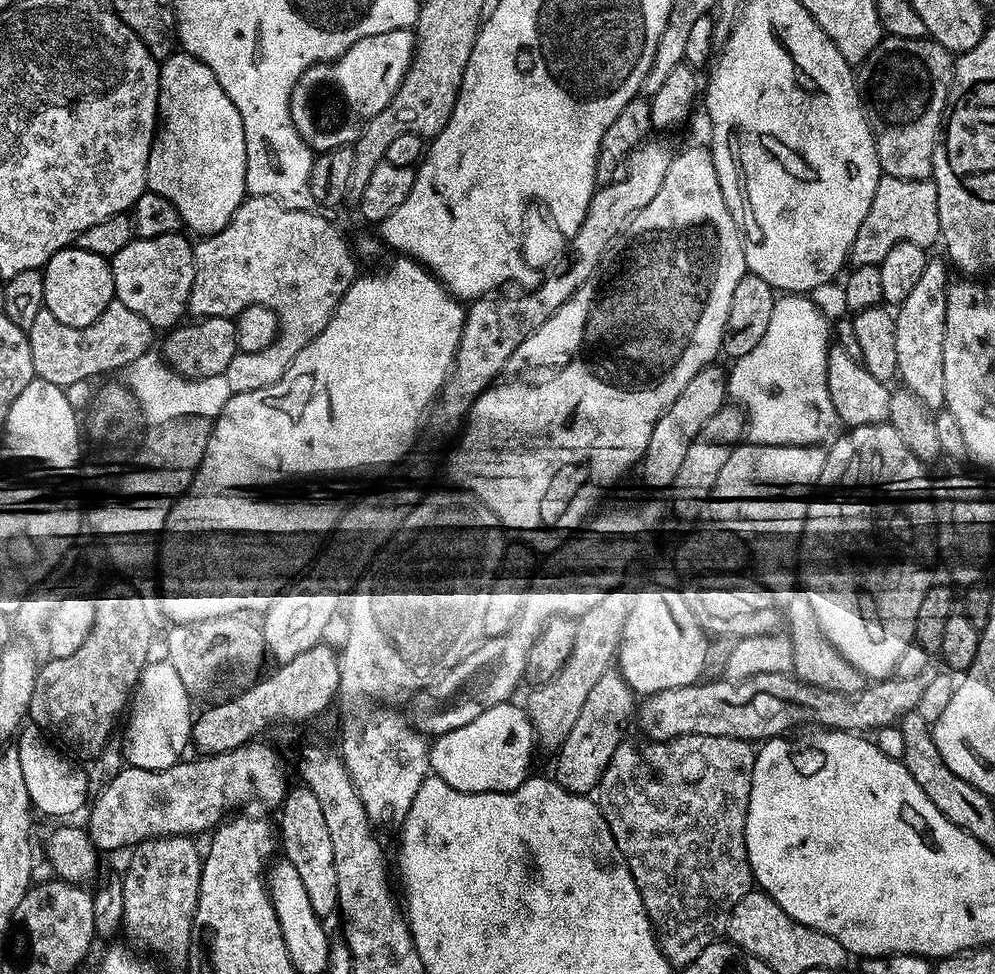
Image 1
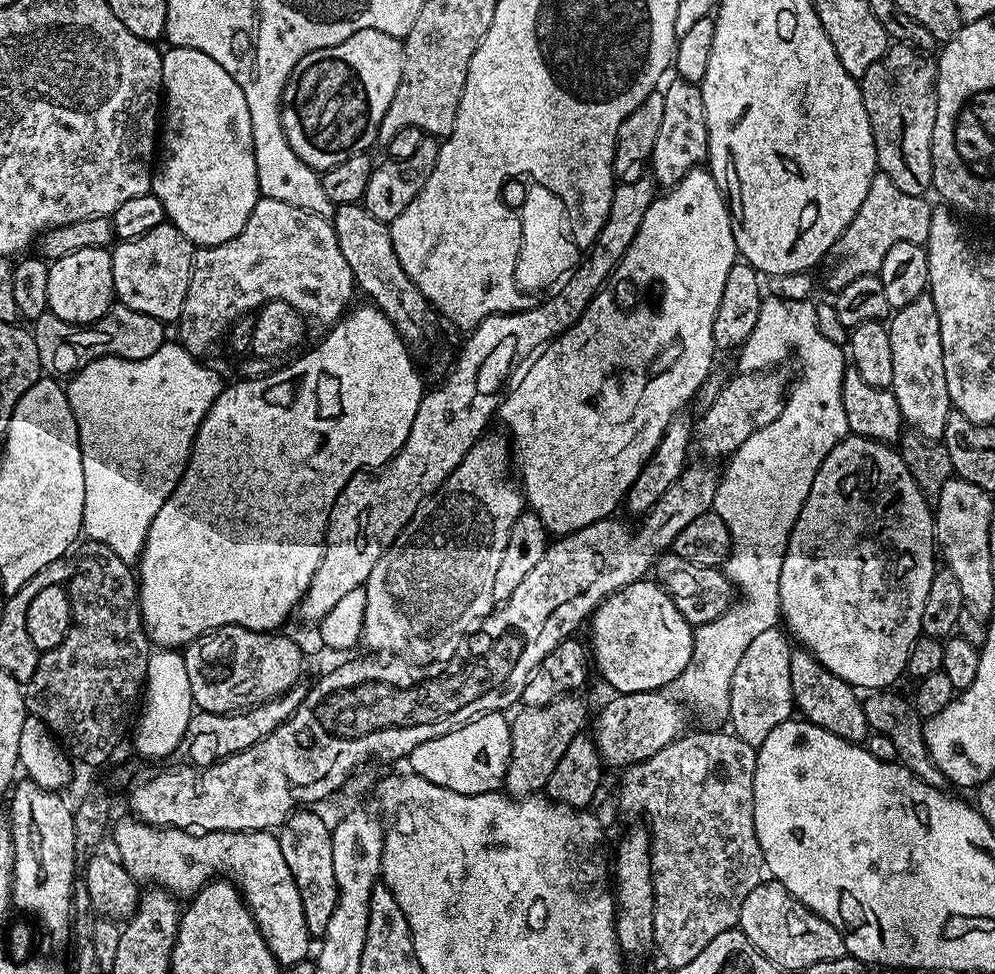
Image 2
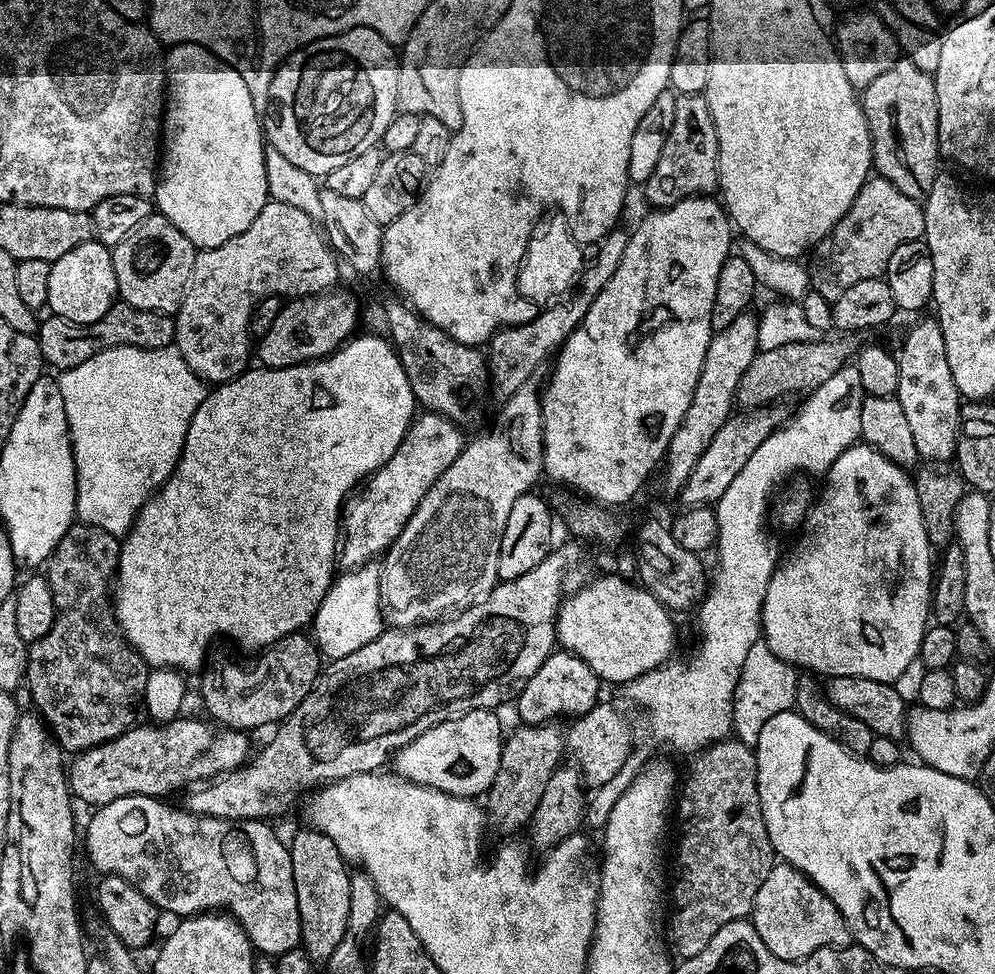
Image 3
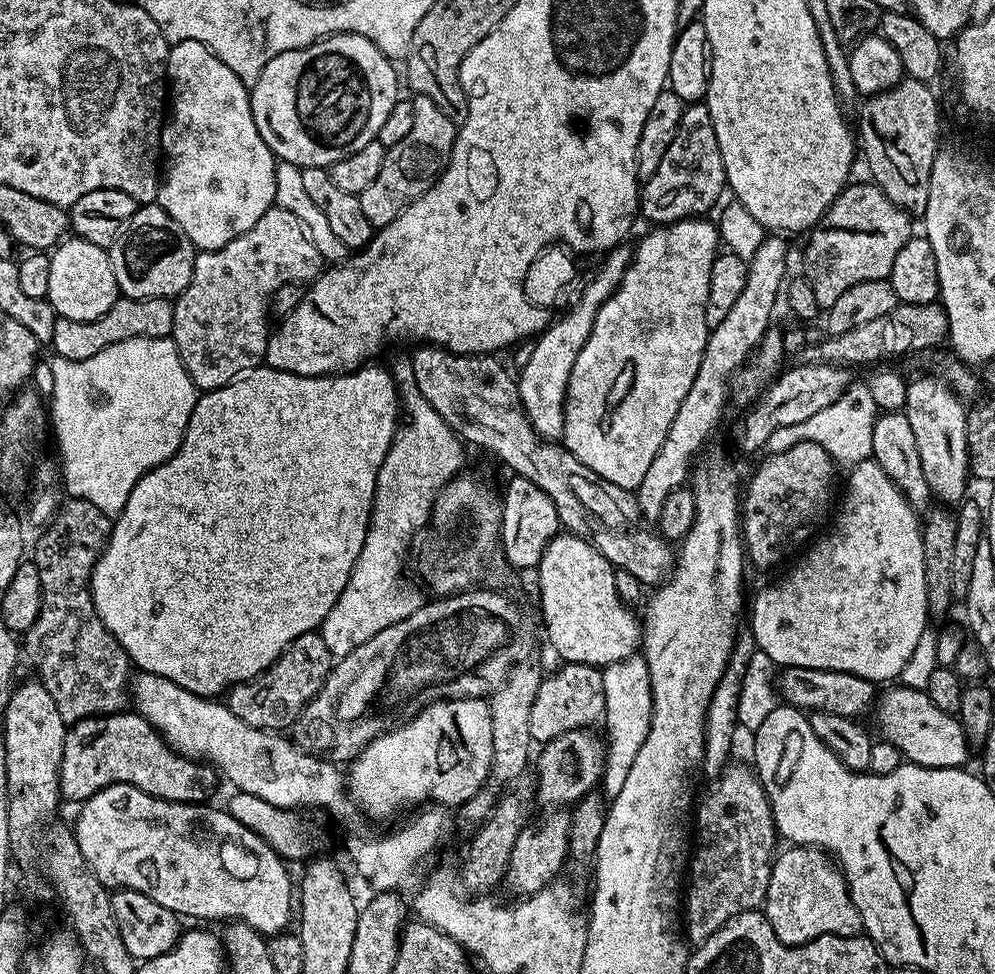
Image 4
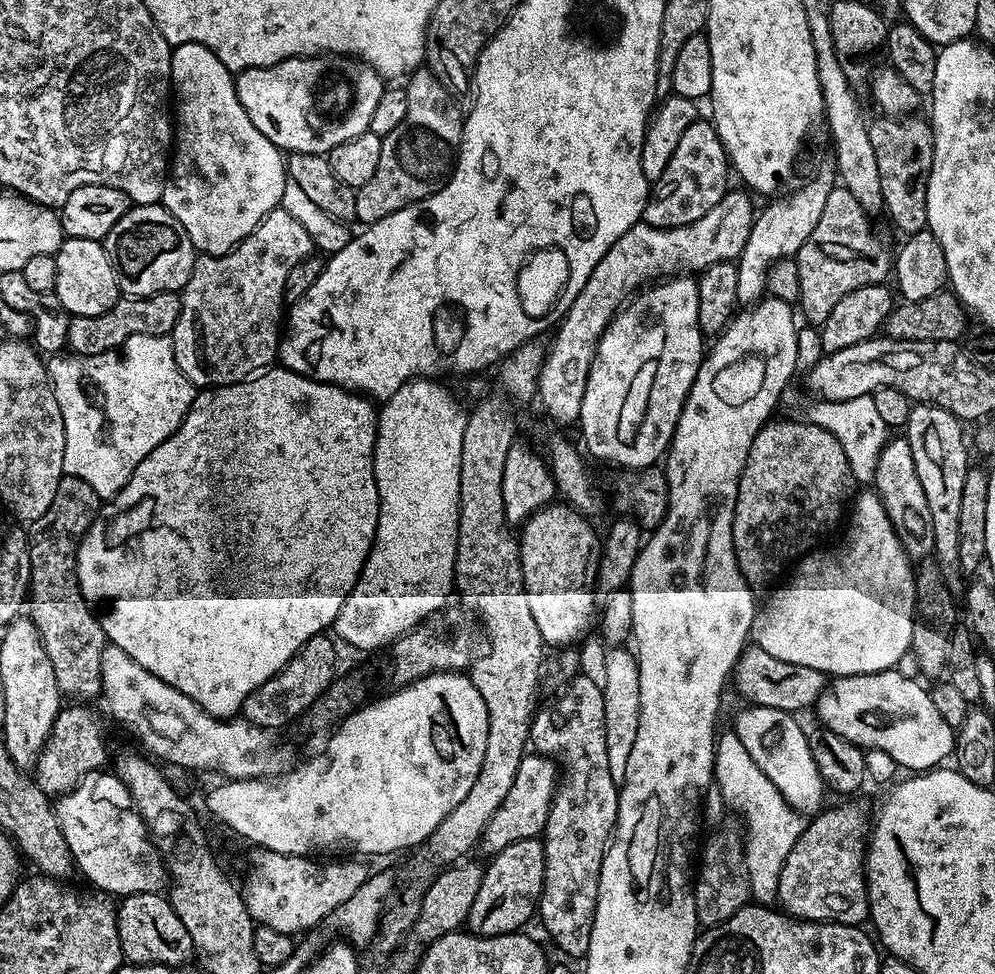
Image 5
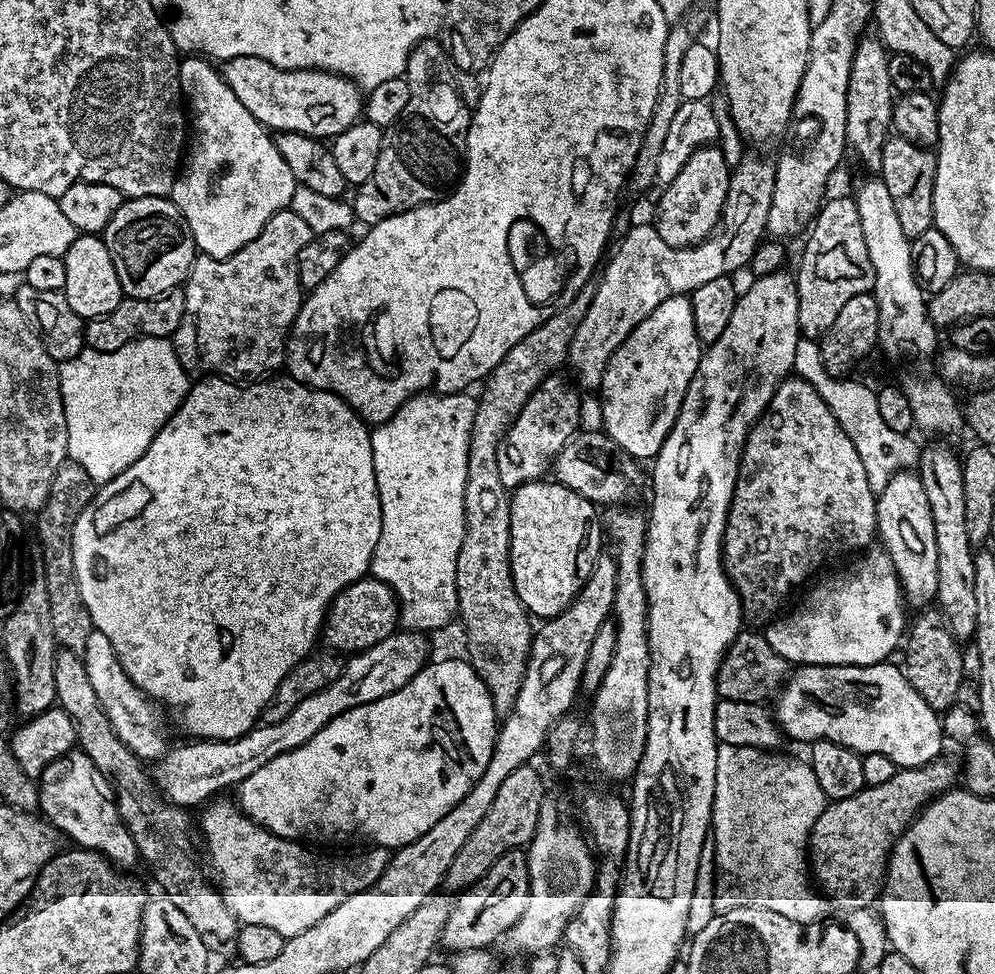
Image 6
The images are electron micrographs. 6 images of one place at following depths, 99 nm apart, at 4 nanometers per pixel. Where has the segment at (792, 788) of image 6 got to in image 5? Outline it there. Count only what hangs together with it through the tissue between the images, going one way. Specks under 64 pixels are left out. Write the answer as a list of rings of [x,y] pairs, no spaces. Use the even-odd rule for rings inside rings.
[[[723,731],[717,739],[714,778],[716,782],[707,788],[702,801],[703,823],[710,828],[721,827],[725,823],[726,802],[742,814],[746,822],[744,860],[751,897],[757,903],[773,903],[777,899],[782,866],[804,830],[805,819],[782,798],[770,778],[759,770],[735,731]]]

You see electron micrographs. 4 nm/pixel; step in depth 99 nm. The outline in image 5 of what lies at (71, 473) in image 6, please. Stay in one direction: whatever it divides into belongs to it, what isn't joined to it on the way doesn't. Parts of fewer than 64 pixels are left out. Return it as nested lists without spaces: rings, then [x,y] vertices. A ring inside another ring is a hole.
[[[64,476],[58,482],[54,502],[42,518],[27,525],[30,542],[30,618],[50,654],[54,678],[58,678],[61,697],[72,702],[90,702],[101,695],[102,650],[106,637],[100,619],[86,602],[80,589],[76,563],[78,550],[88,527],[101,515],[102,501],[82,478]]]

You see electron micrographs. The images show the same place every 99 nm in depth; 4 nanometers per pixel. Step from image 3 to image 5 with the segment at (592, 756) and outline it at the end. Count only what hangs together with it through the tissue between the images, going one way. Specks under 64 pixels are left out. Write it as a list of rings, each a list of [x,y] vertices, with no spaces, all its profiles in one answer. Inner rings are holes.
[[[526,754],[522,762],[518,762],[518,774],[514,774],[514,783],[502,806],[494,813],[494,818],[486,826],[480,836],[479,851],[485,852],[485,857],[491,858],[506,850],[514,842],[537,839],[546,826],[546,818],[550,814],[552,799],[556,797],[558,787],[558,765],[550,756]]]

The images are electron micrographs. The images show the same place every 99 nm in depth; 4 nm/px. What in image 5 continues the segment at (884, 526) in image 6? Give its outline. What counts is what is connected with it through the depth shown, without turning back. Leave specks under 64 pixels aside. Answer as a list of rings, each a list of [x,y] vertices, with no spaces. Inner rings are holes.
[[[896,434],[884,443],[882,454],[878,454],[878,466],[874,490],[882,498],[882,506],[886,506],[886,514],[890,514],[890,522],[906,550],[913,558],[928,558],[935,553],[934,521],[930,514],[930,505],[926,502],[926,493],[922,490],[922,482],[918,482],[918,470],[914,470],[914,454],[910,454],[910,442],[907,435]]]

